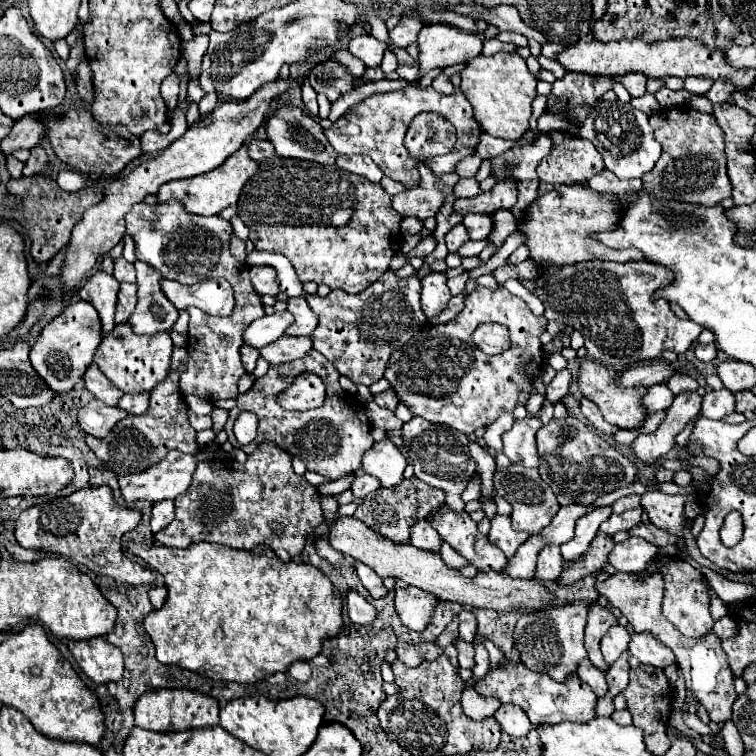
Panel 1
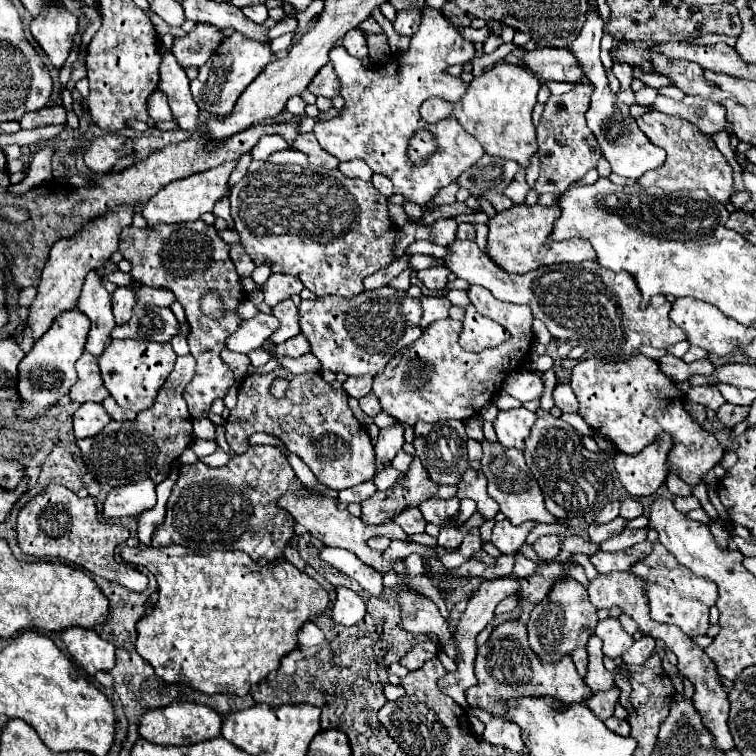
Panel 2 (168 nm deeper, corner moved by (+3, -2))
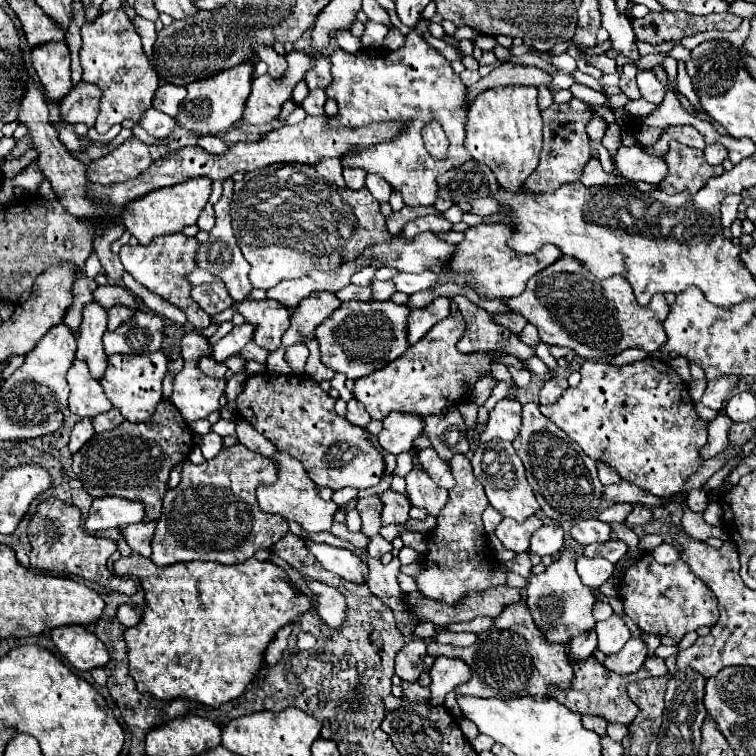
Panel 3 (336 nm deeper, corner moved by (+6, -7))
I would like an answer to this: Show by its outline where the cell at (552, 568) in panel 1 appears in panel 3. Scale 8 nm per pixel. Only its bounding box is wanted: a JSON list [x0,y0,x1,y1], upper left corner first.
[530,522,564,556]

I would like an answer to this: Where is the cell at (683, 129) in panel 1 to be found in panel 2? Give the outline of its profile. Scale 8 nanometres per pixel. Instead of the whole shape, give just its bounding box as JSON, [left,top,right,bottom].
[637,111,733,205]

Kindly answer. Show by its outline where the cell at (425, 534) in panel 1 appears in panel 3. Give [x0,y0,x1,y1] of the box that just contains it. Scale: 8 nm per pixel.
[380,490,410,526]

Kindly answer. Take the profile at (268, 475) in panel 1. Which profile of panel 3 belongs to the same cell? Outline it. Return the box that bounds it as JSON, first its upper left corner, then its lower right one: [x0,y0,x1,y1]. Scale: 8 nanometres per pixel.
[152,444,288,566]

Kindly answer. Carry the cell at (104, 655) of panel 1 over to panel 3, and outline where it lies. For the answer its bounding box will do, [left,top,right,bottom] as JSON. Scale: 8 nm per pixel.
[50,626,110,670]

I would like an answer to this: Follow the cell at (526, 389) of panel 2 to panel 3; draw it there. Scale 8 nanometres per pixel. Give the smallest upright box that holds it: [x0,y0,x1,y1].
[508,366,530,388]

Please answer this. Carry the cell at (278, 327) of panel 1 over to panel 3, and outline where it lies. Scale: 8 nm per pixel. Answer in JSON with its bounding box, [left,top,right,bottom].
[212,324,254,362]

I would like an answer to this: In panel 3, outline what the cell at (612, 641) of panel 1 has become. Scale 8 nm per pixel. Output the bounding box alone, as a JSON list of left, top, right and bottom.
[596,614,632,654]

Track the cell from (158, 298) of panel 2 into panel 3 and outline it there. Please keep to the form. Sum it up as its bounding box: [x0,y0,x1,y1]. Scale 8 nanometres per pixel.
[94,284,138,310]

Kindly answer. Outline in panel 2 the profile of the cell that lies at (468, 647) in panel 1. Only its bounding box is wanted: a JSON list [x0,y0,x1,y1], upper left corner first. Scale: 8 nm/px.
[399,591,457,661]

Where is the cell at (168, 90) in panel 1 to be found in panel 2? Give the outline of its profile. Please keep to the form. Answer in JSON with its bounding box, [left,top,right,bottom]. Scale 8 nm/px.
[147,89,173,121]

